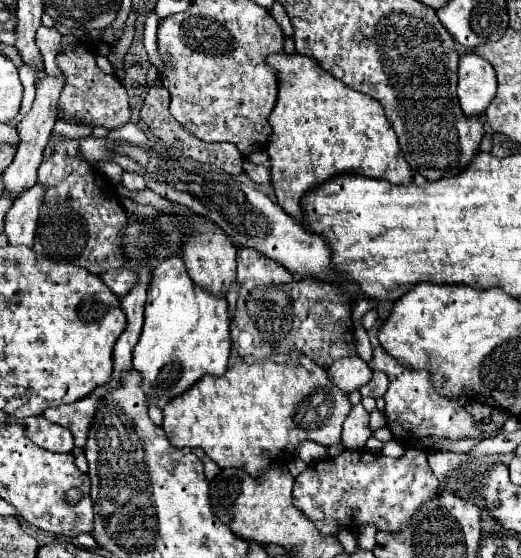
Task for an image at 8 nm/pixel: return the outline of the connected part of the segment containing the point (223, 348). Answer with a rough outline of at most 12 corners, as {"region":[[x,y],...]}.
{"region":[[182,258],[152,272],[132,350],[164,408],[230,356],[224,298]]}

